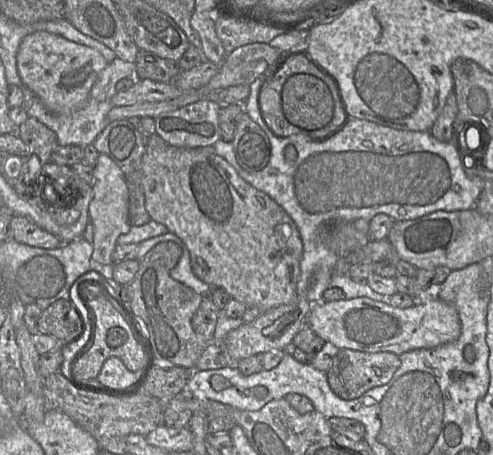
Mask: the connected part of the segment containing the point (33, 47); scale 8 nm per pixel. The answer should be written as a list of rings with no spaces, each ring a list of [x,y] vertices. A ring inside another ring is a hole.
[[[42,30],[30,33],[22,39],[16,54],[16,63],[23,84],[40,99],[49,111],[57,114],[69,113],[82,105],[98,75],[108,64],[97,50]]]

